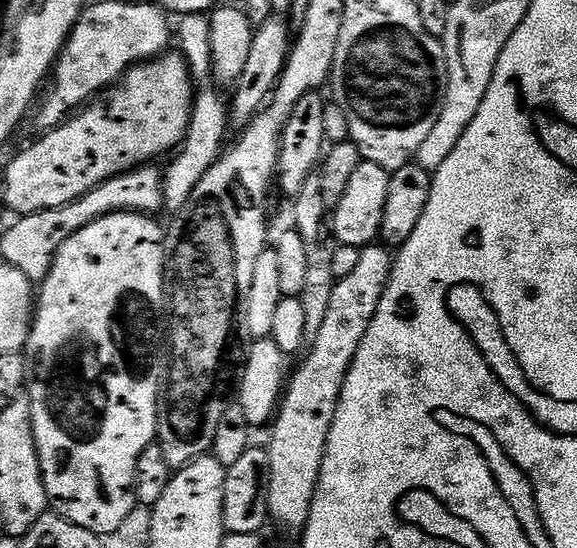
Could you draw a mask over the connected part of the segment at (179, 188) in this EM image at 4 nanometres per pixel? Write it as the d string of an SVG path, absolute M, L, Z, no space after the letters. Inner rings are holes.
M197 91L192 101L192 117L188 119L188 128L184 132L182 147L175 153L177 156L169 164L168 169L165 167L162 172L163 207L169 208L169 213L175 214L188 201L190 190L218 158L218 153L222 148L220 139L224 136L224 124L226 125L225 101L220 101L212 92Z

